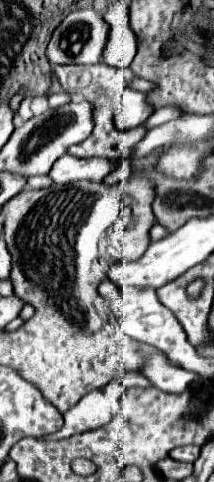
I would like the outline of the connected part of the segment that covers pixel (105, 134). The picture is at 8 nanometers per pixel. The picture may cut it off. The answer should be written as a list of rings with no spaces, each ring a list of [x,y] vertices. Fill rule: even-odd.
[[[96,105],[94,111],[94,131],[92,135],[82,141],[80,145],[74,145],[68,149],[74,157],[108,157],[108,159],[124,159],[130,161],[130,157],[136,151],[136,145],[144,139],[148,133],[146,125],[138,125],[130,131],[116,131],[112,123],[112,111],[108,105]]]

